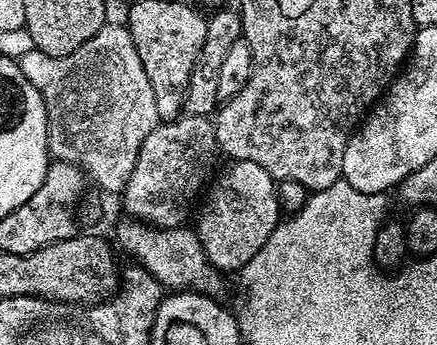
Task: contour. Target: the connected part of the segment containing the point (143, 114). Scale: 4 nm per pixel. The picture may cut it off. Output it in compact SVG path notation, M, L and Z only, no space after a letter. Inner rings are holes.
M106 23L98 34L91 36L77 51L66 56L46 55L33 47L18 60L20 70L42 95L46 107L49 154L57 161L80 166L81 172L100 188L116 195L121 194L133 174L138 151L150 132L161 122L154 89L127 26Z

